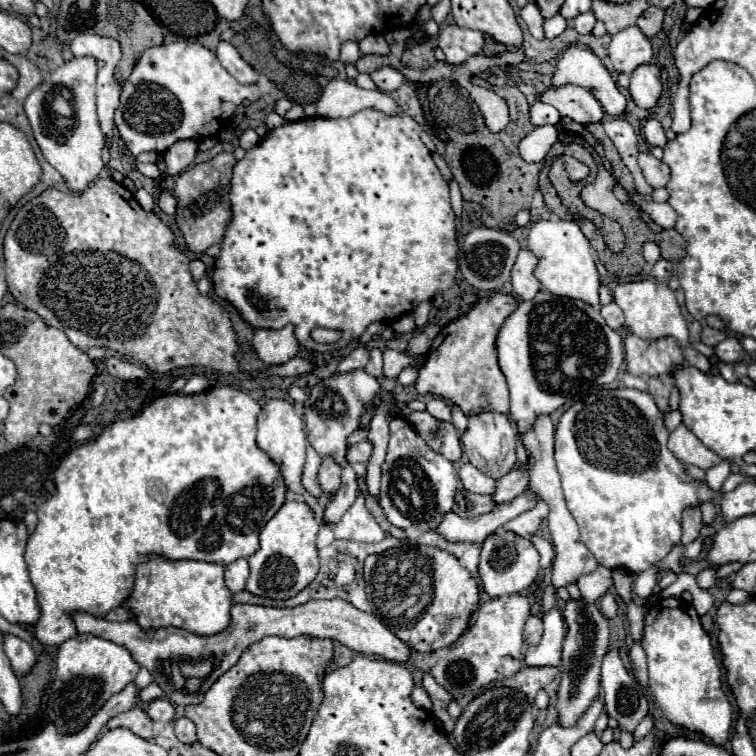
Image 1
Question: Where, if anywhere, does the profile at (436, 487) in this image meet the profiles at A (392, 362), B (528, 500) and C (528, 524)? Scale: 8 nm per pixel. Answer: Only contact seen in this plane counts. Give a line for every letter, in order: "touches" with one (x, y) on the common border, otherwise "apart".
A: apart
B: touches (443, 518)
C: apart

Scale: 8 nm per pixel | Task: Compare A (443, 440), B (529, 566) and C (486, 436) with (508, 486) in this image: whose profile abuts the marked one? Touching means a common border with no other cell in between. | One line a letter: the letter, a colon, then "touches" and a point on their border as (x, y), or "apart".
A: apart
B: apart
C: touches (506, 472)

